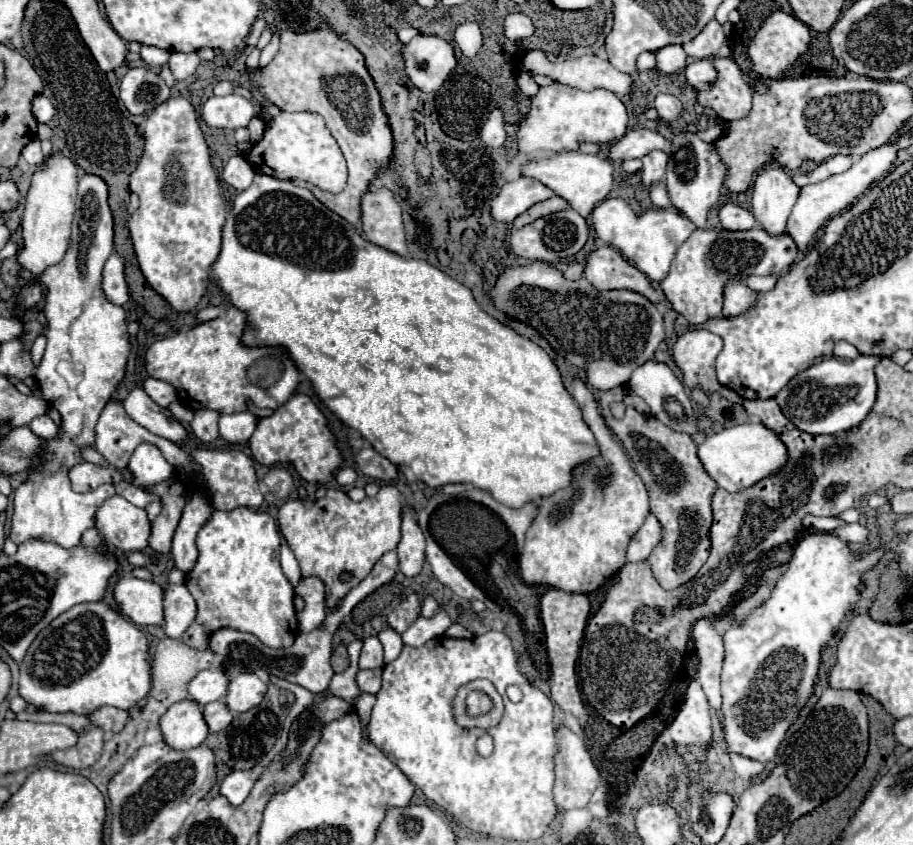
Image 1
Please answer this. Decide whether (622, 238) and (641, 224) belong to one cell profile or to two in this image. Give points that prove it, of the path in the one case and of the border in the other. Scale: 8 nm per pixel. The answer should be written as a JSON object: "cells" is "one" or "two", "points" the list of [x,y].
{"cells":"one","points":[[636,238]]}

